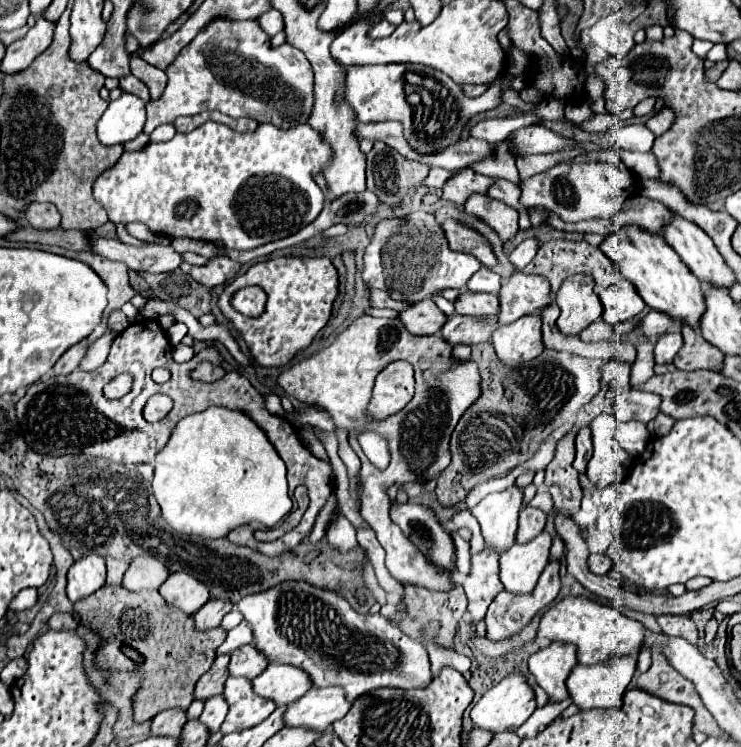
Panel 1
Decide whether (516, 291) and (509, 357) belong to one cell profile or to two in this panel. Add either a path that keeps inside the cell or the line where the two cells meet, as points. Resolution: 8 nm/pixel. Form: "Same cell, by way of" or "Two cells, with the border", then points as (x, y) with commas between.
Two cells, with the border (498, 326), (509, 325), (509, 323), (514, 323), (515, 321), (517, 321), (517, 319), (523, 318), (525, 315), (540, 314)

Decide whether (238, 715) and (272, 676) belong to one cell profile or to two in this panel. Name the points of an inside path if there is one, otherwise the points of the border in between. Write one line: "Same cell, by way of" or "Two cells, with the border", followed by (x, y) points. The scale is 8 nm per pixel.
Two cells, with the border (252, 680), (253, 691), (255, 691), (257, 695), (261, 695), (261, 697), (271, 699), (271, 701), (274, 701), (278, 706)

